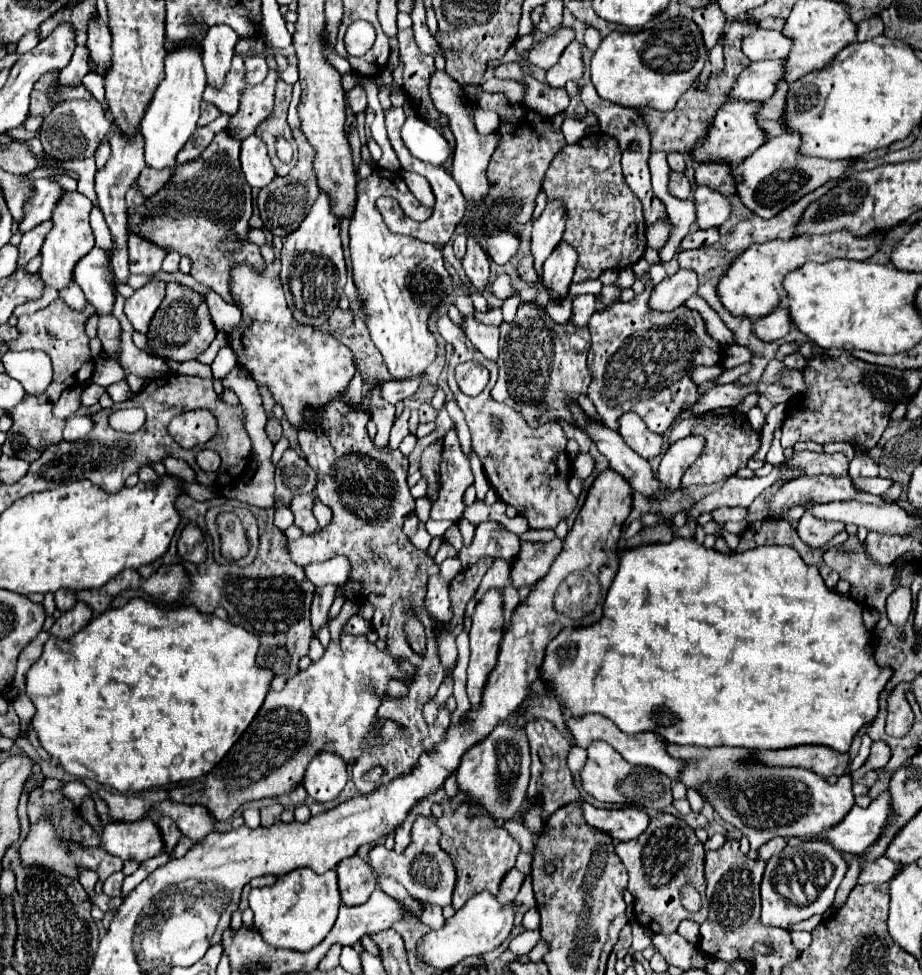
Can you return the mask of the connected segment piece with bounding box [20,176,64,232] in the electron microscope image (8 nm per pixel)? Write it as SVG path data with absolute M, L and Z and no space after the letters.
M54 176L38 178L34 184L36 184L36 196L26 204L26 216L20 224L20 232L28 232L36 224L50 220L56 204L64 196L64 188L58 184Z

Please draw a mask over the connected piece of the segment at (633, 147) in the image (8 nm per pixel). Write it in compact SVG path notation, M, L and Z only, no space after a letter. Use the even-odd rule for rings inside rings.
M588 82L584 84L584 88L580 90L580 98L584 102L584 106L588 108L588 112L594 112L600 118L600 128L604 134L612 136L618 140L620 150L622 150L622 170L626 176L628 186L632 188L632 192L640 198L642 206L644 206L644 218L646 224L654 224L660 216L666 214L664 204L654 196L652 186L650 186L650 170L648 170L648 158L650 158L650 130L648 124L644 120L644 116L636 110L636 108L624 108L618 104L612 104L608 100L602 100L596 92L596 88Z

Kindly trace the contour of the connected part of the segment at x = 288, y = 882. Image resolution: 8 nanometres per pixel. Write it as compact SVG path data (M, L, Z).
M296 868L280 878L272 886L252 888L250 908L254 912L254 928L260 932L264 942L274 948L288 948L308 952L324 940L332 930L340 908L338 876L336 870L316 874L310 868Z

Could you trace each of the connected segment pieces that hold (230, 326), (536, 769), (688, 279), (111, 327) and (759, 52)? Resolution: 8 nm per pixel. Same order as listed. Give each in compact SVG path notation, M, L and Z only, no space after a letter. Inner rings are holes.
M210 292L206 294L206 300L208 300L208 308L212 312L212 318L214 318L214 324L220 332L224 334L230 334L234 328L240 326L242 322L242 312L240 308L232 306L232 304L226 304L218 294Z
M532 718L526 720L526 734L530 740L530 752L532 752L532 778L530 778L530 786L528 786L528 802L536 796L542 794L542 804L544 804L544 820L556 812L560 806L568 804L568 802L576 802L580 798L578 788L574 784L574 774L566 764L568 758L568 740L564 740L564 736L560 736L560 732L556 730L556 726L544 718Z
M680 268L674 276L664 278L650 296L650 308L654 310L672 310L684 304L686 298L696 294L698 290L698 276L690 268Z
M100 316L100 324L98 324L98 338L104 346L104 352L110 358L118 358L120 356L120 340L122 336L122 328L120 322L114 316Z
M756 30L752 36L742 40L742 50L752 62L786 58L790 48L792 38L784 36L782 30Z

